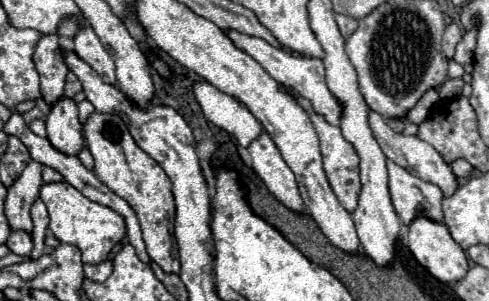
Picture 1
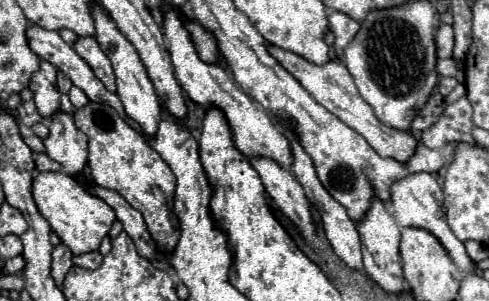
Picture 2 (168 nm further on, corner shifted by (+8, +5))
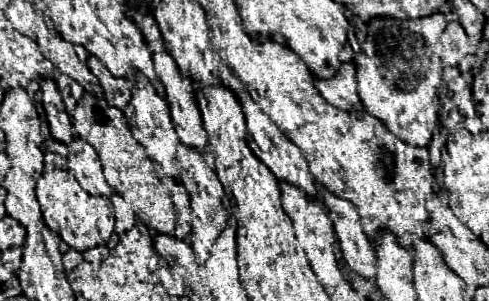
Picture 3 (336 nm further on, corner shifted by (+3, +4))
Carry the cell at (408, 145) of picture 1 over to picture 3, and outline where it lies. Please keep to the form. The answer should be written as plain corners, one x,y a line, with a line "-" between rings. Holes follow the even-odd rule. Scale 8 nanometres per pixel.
343,63
341,69
337,71
339,75
333,79
317,79
317,89
325,97
327,103
333,107
353,113
361,111
359,109
359,99
357,99
357,79
355,79
355,65
353,63

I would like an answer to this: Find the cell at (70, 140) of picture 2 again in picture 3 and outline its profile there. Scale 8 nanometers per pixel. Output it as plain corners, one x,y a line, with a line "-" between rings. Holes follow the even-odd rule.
77,135
71,137
71,141
67,143
67,165
77,183
81,183
83,191
89,191
91,195
109,193
109,187
103,181
99,155
89,141

